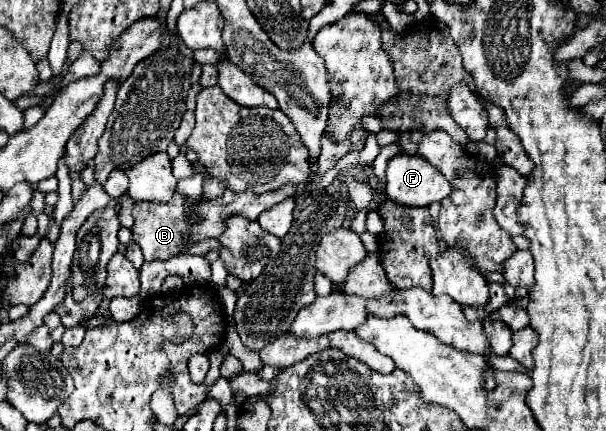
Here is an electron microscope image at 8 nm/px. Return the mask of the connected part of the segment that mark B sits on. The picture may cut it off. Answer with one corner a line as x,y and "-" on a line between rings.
282,187
276,191
268,191
262,195
256,195
252,191
242,191
242,193
234,193
234,191
224,191
222,197
216,199
206,199
202,197
202,201
198,201
192,207
192,213
186,213
186,201
188,197
182,195
174,195
168,203
136,203
134,205
134,241
140,245
144,259
146,261
168,261
176,255
186,253
186,249
198,241
204,241
206,237
220,237
224,233
224,223
232,217
232,215
240,215
246,219
256,219
262,211
270,209
272,205
284,201
286,197
294,195
294,187

